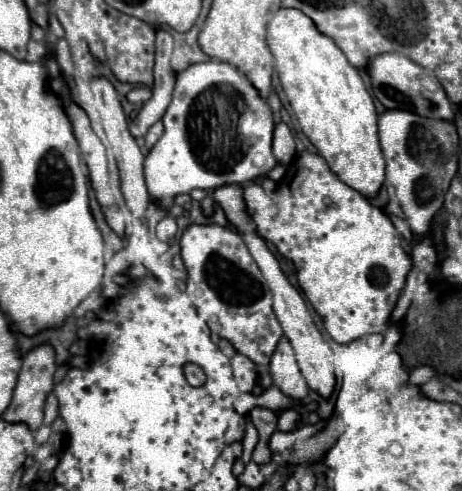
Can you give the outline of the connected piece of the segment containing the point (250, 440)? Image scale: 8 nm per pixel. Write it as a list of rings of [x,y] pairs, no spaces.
[[[246,417],[246,435],[244,435],[244,439],[242,439],[242,447],[244,447],[242,461],[244,461],[244,463],[248,463],[248,461],[252,459],[252,451],[254,451],[254,447],[256,447],[256,443],[258,443],[258,431],[256,431],[256,427],[252,425],[250,417]]]

